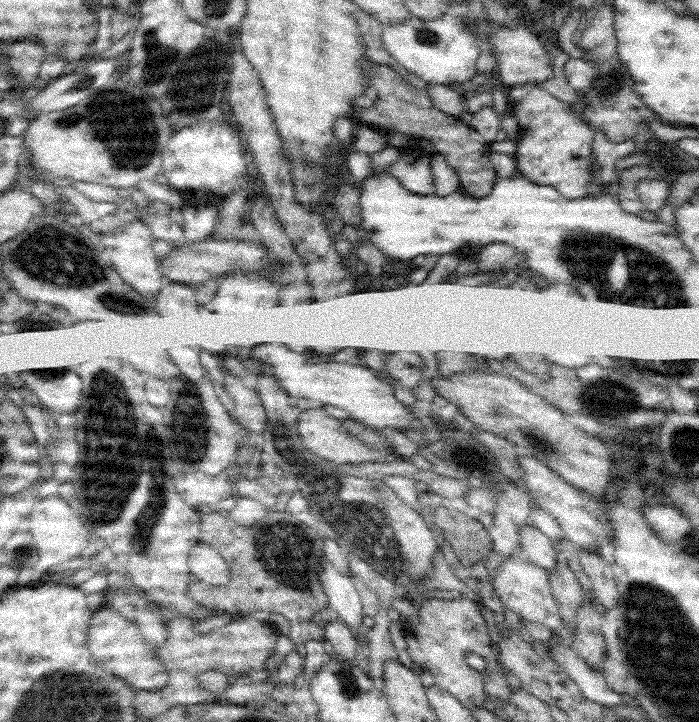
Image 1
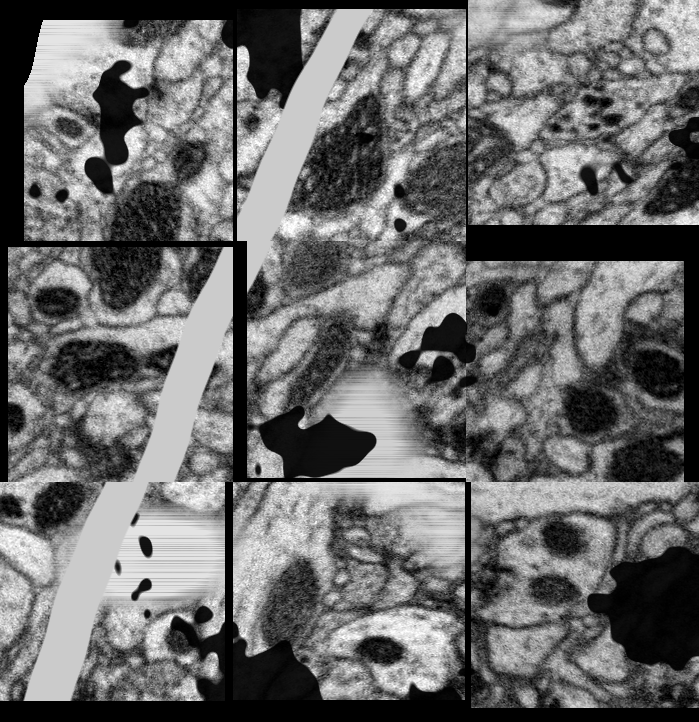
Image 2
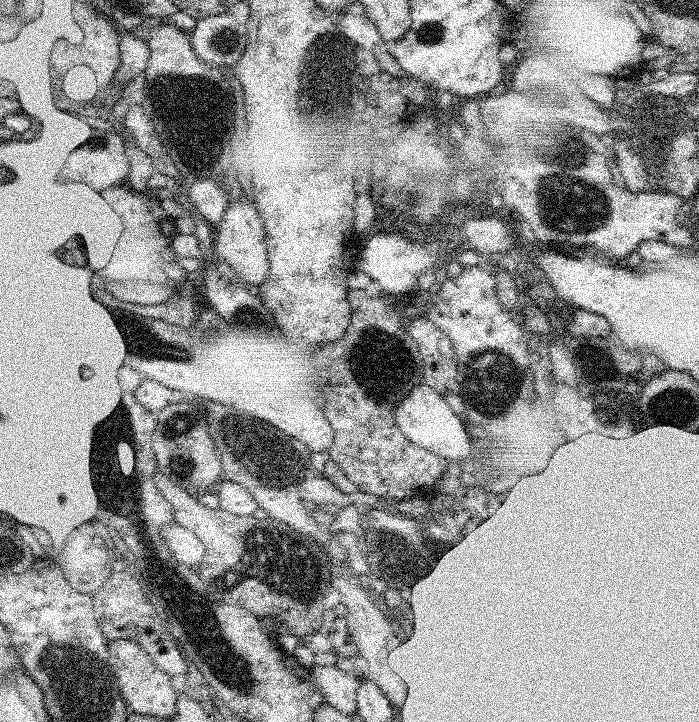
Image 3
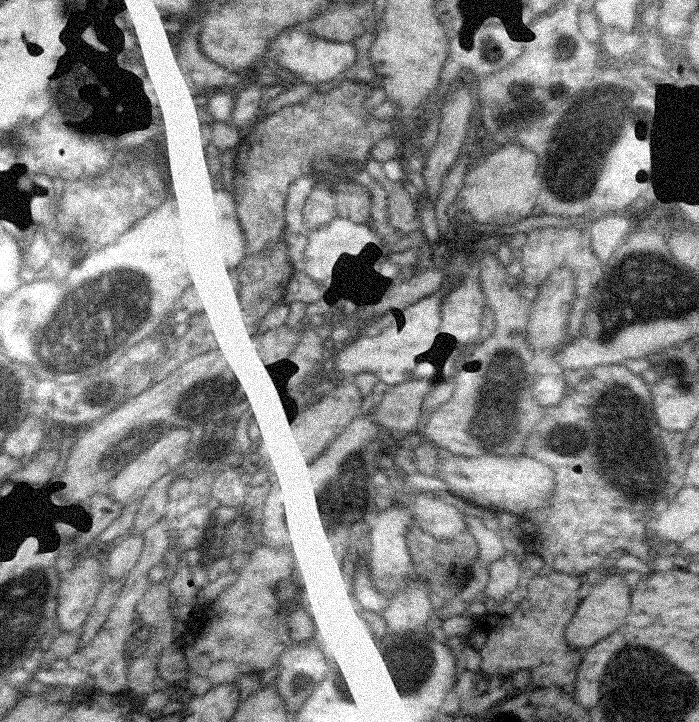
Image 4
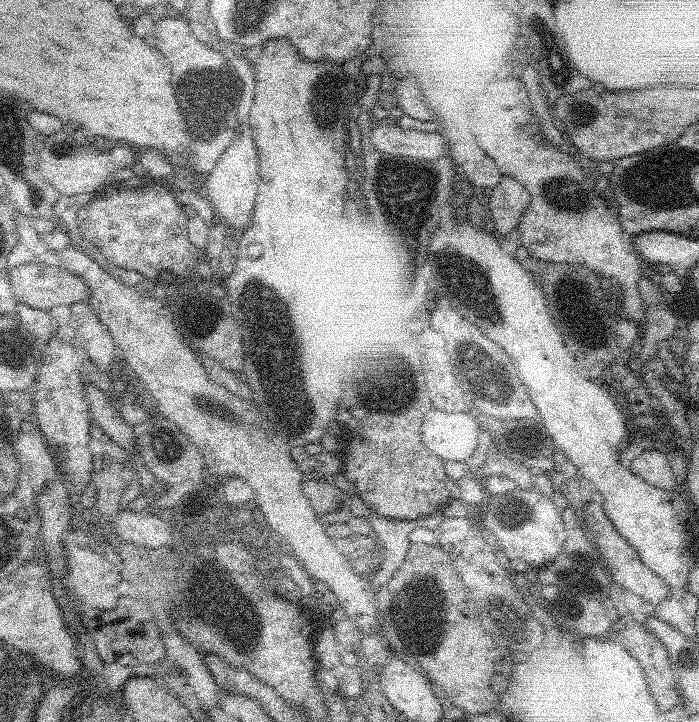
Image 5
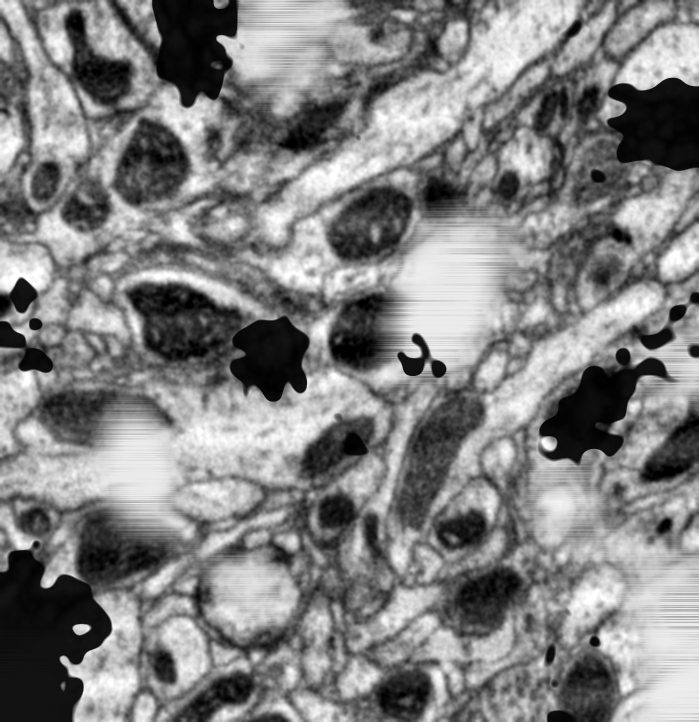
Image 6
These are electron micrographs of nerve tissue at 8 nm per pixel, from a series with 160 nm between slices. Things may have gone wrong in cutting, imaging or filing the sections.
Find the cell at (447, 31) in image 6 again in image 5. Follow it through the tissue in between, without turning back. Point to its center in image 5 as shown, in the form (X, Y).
(653, 467)

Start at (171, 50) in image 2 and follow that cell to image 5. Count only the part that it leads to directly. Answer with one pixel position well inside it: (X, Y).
(158, 714)

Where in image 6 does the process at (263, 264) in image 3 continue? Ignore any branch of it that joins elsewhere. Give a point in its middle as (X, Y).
(209, 500)

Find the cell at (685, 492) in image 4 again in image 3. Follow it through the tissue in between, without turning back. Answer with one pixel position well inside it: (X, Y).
(87, 565)

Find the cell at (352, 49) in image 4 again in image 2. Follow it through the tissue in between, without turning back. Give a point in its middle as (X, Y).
(409, 642)

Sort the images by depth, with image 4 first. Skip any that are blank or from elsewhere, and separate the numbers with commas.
4, 1, 2, 3, 6, 5

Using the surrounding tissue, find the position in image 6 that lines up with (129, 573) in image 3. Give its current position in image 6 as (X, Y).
(597, 550)

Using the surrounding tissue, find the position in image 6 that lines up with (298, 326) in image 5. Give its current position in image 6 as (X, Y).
(326, 424)

